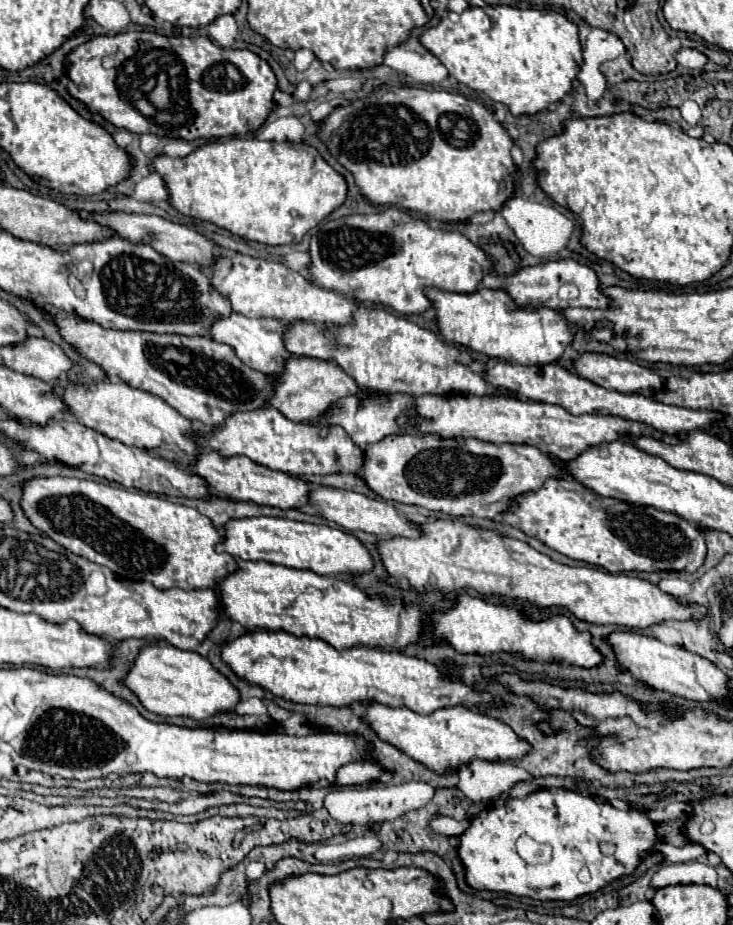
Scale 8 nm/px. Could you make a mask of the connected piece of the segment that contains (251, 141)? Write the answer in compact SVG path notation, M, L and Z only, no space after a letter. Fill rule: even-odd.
M230 138L224 142L210 142L194 150L184 158L186 168L180 168L180 158L158 156L152 166L158 172L168 190L170 204L192 218L212 222L236 236L262 244L298 244L308 230L318 226L328 214L340 208L348 194L348 184L340 172L336 172L314 146L292 142L262 142L256 138ZM290 212L298 212L302 218L294 218Z

